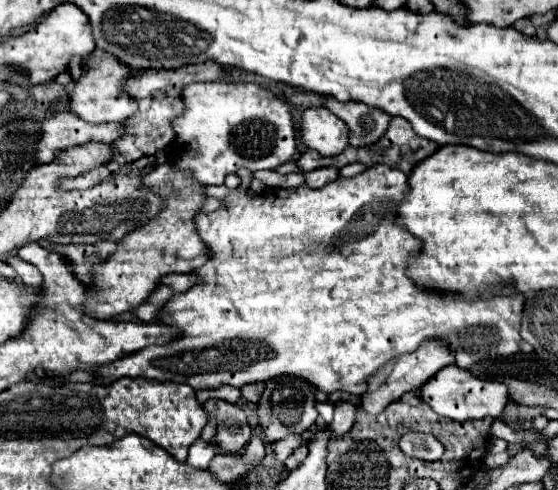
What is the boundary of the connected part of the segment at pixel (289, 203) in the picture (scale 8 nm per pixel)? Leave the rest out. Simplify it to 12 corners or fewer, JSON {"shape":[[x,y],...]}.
{"shape":[[407,176],[233,190],[177,338],[105,366],[363,394],[445,338],[519,352],[523,296],[421,292]]}

